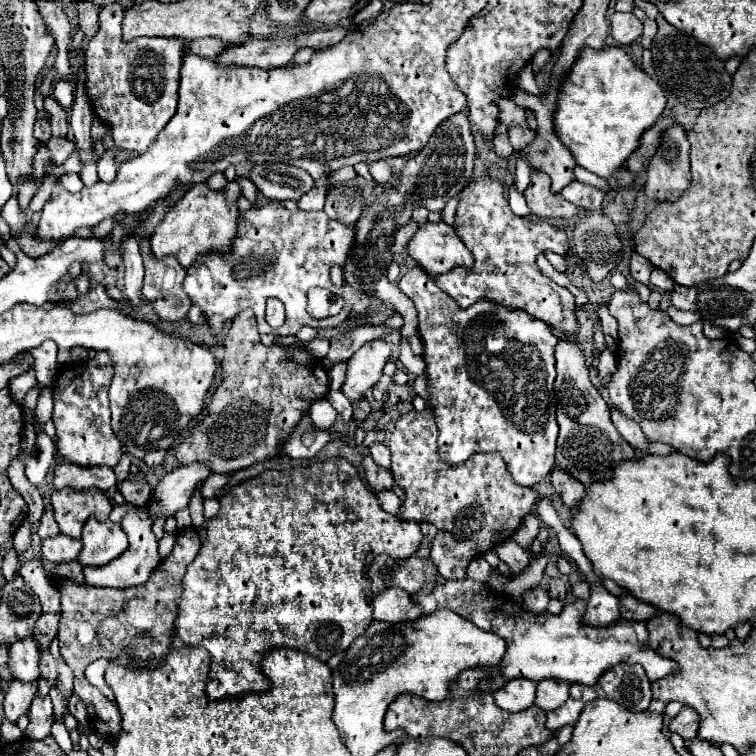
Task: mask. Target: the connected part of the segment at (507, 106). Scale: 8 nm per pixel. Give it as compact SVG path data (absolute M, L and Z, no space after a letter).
M512 99L500 101L500 121L502 121L506 127L514 127L514 125L528 127L526 111L524 111L522 107L518 107Z

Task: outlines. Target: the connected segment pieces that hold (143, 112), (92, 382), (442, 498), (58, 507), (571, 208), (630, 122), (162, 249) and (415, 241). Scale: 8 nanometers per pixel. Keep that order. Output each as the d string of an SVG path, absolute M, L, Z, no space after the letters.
M116 3L100 11L100 31L86 49L86 89L94 113L106 123L118 149L132 155L146 153L176 113L180 49L186 49L186 41L164 37L126 43L122 39L122 7Z
M98 351L98 355L94 359L88 359L88 363L82 367L82 375L80 375L80 369L78 369L78 375L74 369L72 377L62 381L60 385L52 385L52 397L54 397L52 421L58 431L58 453L64 455L66 461L84 465L84 467L102 467L102 465L114 467L120 461L122 443L110 427L110 407L108 407L108 389L110 389L112 377L114 377L114 363L112 363L110 353Z
M432 409L408 411L394 423L388 441L392 453L392 473L406 491L400 519L428 521L438 529L432 541L432 561L444 579L464 579L466 567L474 557L502 545L516 533L522 519L532 513L540 501L534 489L512 481L498 453L474 453L460 465L448 465L438 453L438 427Z
M66 487L62 491L52 493L52 509L60 531L68 537L80 539L86 519L94 515L96 519L106 521L112 511L112 503L106 493L96 487L82 491Z
M532 171L532 181L524 191L526 203L532 211L532 215L536 215L538 219L572 219L576 215L580 215L580 207L562 199L560 195L554 195L550 191L550 181L542 171Z
M608 47L602 51L584 49L572 67L572 73L562 81L558 107L556 107L556 131L564 145L572 151L576 163L598 177L612 177L624 167L626 159L640 147L640 137L650 129L666 109L666 95L660 85L646 75L620 47Z
M234 181L228 183L228 187L222 191L214 191L206 183L192 185L186 197L180 199L174 207L170 207L164 221L154 229L150 237L152 255L156 259L174 255L184 269L188 269L200 255L206 255L206 253L230 255L234 237L236 237L236 219L238 219L236 199L238 195L240 195L240 187Z
M444 221L424 223L408 243L410 257L428 273L446 273L454 267L470 269L474 265L472 253L458 237L456 229Z

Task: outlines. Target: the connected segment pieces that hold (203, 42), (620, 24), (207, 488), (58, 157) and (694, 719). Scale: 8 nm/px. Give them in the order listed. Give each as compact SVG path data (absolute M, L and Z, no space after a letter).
M208 37L208 39L200 39L200 41L192 41L192 43L188 45L188 49L190 49L192 53L200 55L200 57L212 59L212 57L216 57L216 55L222 51L224 45L226 45L224 41L216 41L216 39Z
M612 13L610 29L614 41L620 45L630 45L642 35L642 23L634 13Z
M210 475L210 477L206 479L204 487L202 487L202 495L204 495L204 499L214 497L216 491L220 491L220 489L226 485L228 477L230 477L230 475Z
M52 137L48 141L48 149L52 153L52 161L54 163L64 163L68 159L68 155L74 151L74 143L68 141L68 139L62 139L62 137Z
M682 707L682 711L670 721L670 731L680 733L684 739L692 739L700 727L700 715L692 707Z

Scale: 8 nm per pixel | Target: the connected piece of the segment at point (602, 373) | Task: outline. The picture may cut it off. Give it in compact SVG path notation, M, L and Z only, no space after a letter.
M606 349L598 359L598 377L604 379L616 371L618 364L618 355L612 349Z

